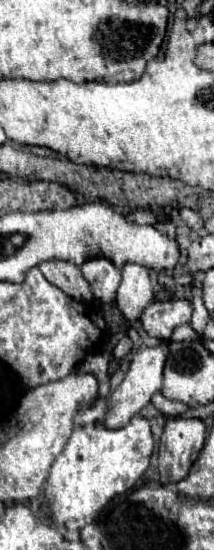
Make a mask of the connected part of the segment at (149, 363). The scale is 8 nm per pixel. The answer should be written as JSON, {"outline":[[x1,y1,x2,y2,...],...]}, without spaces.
{"outline":[[157,344,153,348,145,348,145,350,139,350,133,354,125,380,109,396,109,410,105,414,105,428,109,428,109,430,125,428,129,424,129,420,135,414,139,414,143,406,147,406,151,402,151,396,157,390,161,390,161,386,163,386,163,366,165,366,167,354,169,354,167,344]]}

